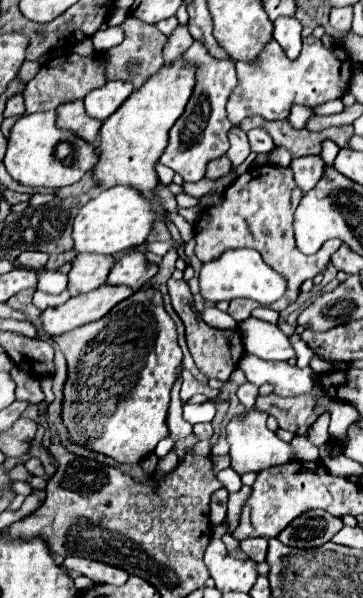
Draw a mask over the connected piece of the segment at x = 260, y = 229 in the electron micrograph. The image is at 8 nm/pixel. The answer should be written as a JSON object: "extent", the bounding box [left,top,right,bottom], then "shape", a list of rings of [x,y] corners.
{"extent":[195,164,341,312],"shape":[[[273,164],[251,166],[245,174],[241,174],[227,190],[225,198],[219,206],[205,208],[195,222],[195,254],[201,262],[211,262],[217,258],[217,252],[233,250],[233,248],[255,248],[263,260],[277,272],[281,272],[289,282],[289,292],[281,300],[277,300],[271,308],[281,312],[289,304],[293,304],[299,296],[299,288],[305,280],[313,280],[321,274],[331,262],[333,252],[341,246],[341,240],[327,240],[321,250],[313,256],[305,256],[295,246],[293,238],[293,212],[299,206],[303,192],[293,182],[291,168],[281,168]]]}

